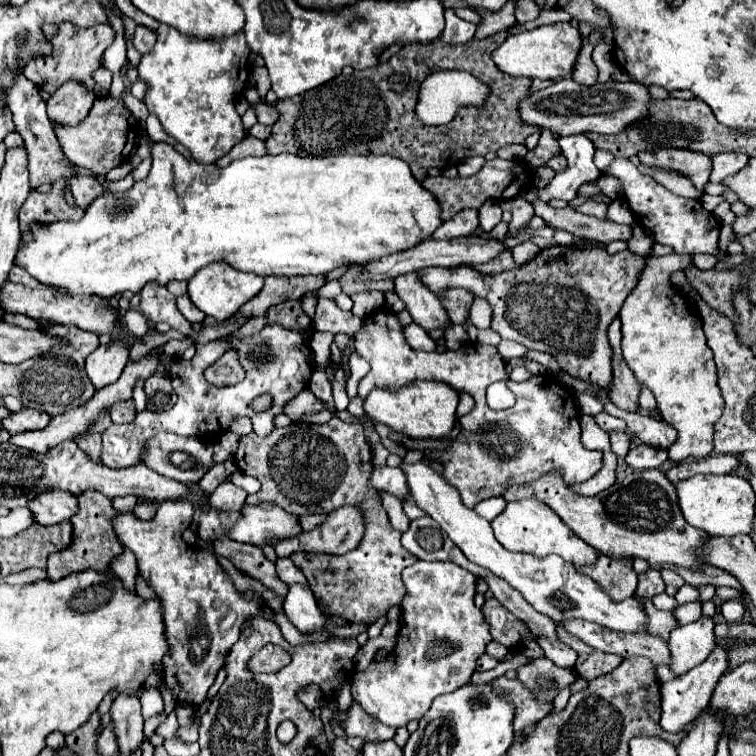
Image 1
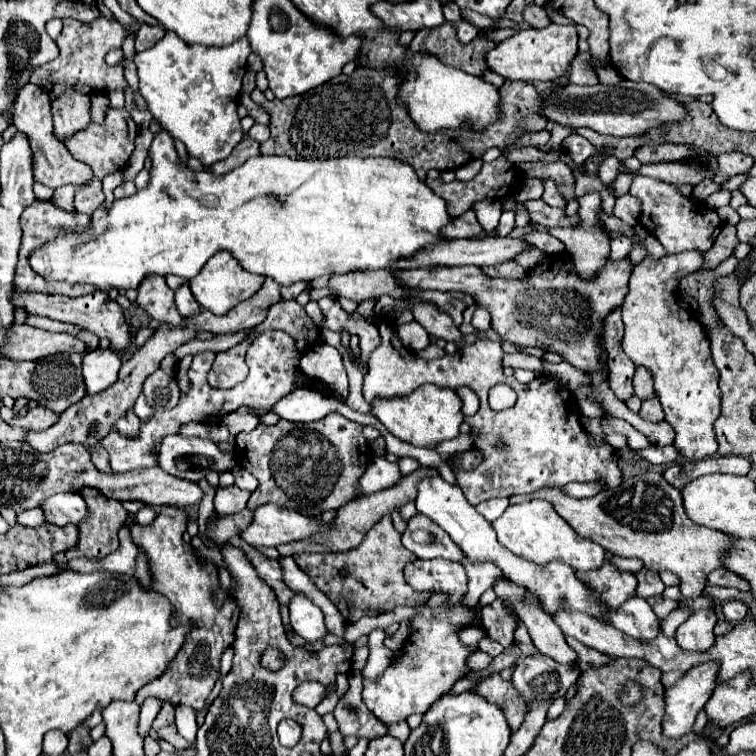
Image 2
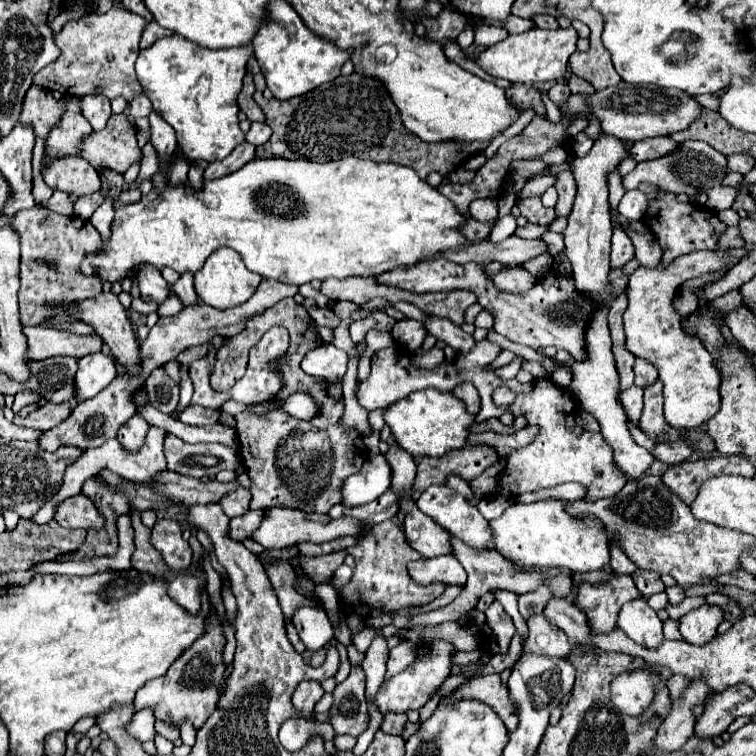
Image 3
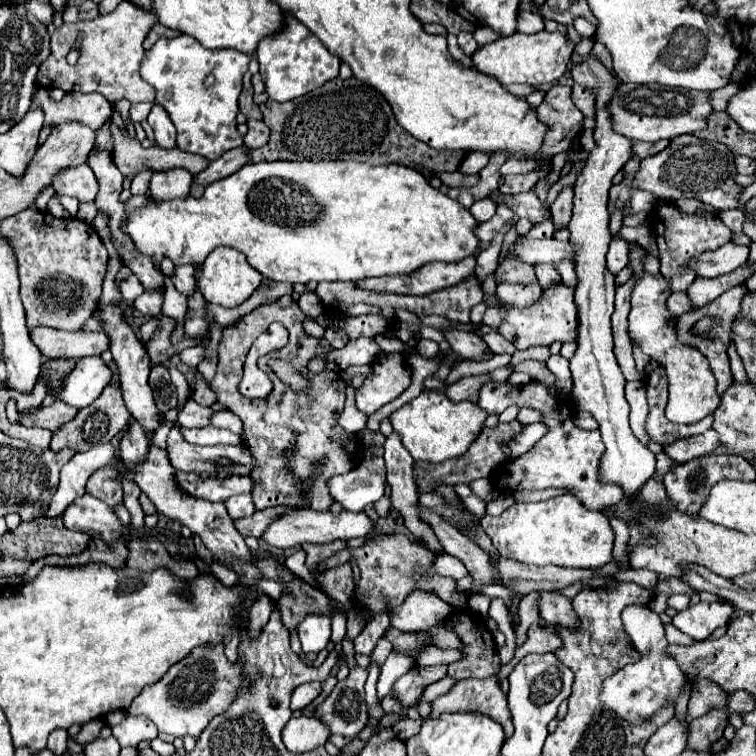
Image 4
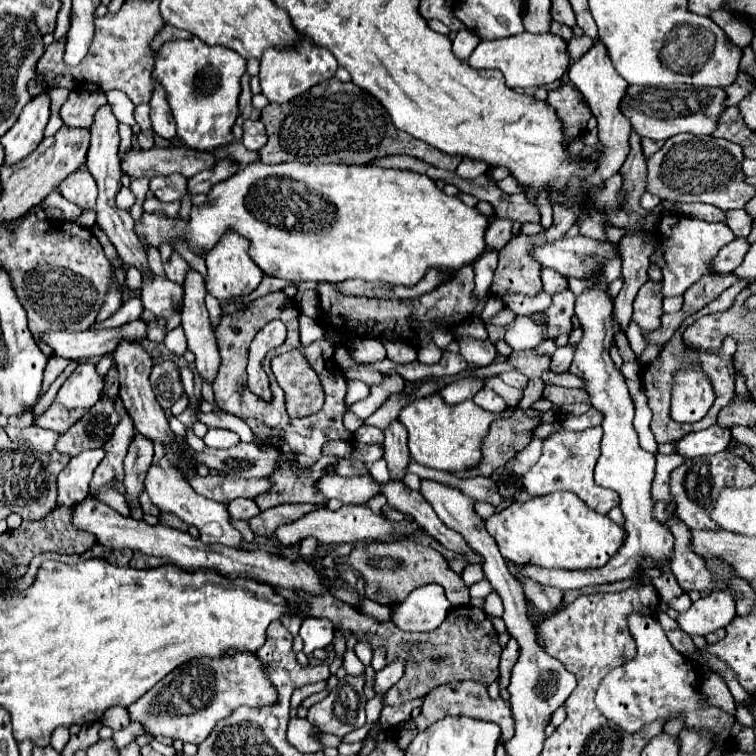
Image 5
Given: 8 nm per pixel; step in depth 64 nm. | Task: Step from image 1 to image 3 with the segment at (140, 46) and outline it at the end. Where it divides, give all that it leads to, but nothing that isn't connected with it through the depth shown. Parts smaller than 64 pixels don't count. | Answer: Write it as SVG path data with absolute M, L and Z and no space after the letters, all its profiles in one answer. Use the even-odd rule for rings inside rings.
M150 22L148 28L144 28L144 36L142 36L142 40L140 40L140 48L148 48L148 46L152 46L158 38L162 38L162 36L172 36L172 34L174 34L174 32L168 32L166 28L160 28L160 24Z

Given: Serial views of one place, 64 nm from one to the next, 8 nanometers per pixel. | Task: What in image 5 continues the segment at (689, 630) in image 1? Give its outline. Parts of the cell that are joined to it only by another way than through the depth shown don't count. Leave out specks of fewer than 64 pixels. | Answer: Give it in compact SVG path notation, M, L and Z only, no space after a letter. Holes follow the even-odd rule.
M712 592L700 600L696 600L690 610L678 616L678 624L686 634L706 636L724 628L736 616L734 598L728 592Z

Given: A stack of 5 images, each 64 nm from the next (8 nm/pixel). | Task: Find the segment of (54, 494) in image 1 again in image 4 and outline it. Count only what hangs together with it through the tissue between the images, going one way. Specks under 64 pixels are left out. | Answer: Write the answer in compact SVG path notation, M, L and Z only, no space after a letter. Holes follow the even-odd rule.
M90 494L82 496L78 502L72 502L64 510L64 526L68 526L68 530L86 532L108 544L122 542L124 524L118 520L116 512L106 502Z

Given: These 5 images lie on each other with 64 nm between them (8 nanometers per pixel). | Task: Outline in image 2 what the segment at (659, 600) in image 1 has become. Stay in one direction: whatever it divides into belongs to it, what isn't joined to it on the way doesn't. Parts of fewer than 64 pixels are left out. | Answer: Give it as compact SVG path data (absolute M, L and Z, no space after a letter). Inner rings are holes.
M664 598L660 604L654 606L654 612L656 612L658 618L666 618L666 616L676 608L676 606L678 606L676 600L668 600L668 598Z

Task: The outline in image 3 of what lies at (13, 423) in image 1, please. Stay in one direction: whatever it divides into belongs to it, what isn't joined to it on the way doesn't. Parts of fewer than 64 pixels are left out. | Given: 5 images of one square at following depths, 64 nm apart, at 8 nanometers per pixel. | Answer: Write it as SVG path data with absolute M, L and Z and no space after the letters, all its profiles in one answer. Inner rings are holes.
M46 402L42 404L38 410L30 412L28 416L16 416L12 422L18 426L26 426L26 428L34 428L34 430L52 430L54 426L58 426L60 422L64 422L72 412L72 404L64 402L64 404L52 404Z

